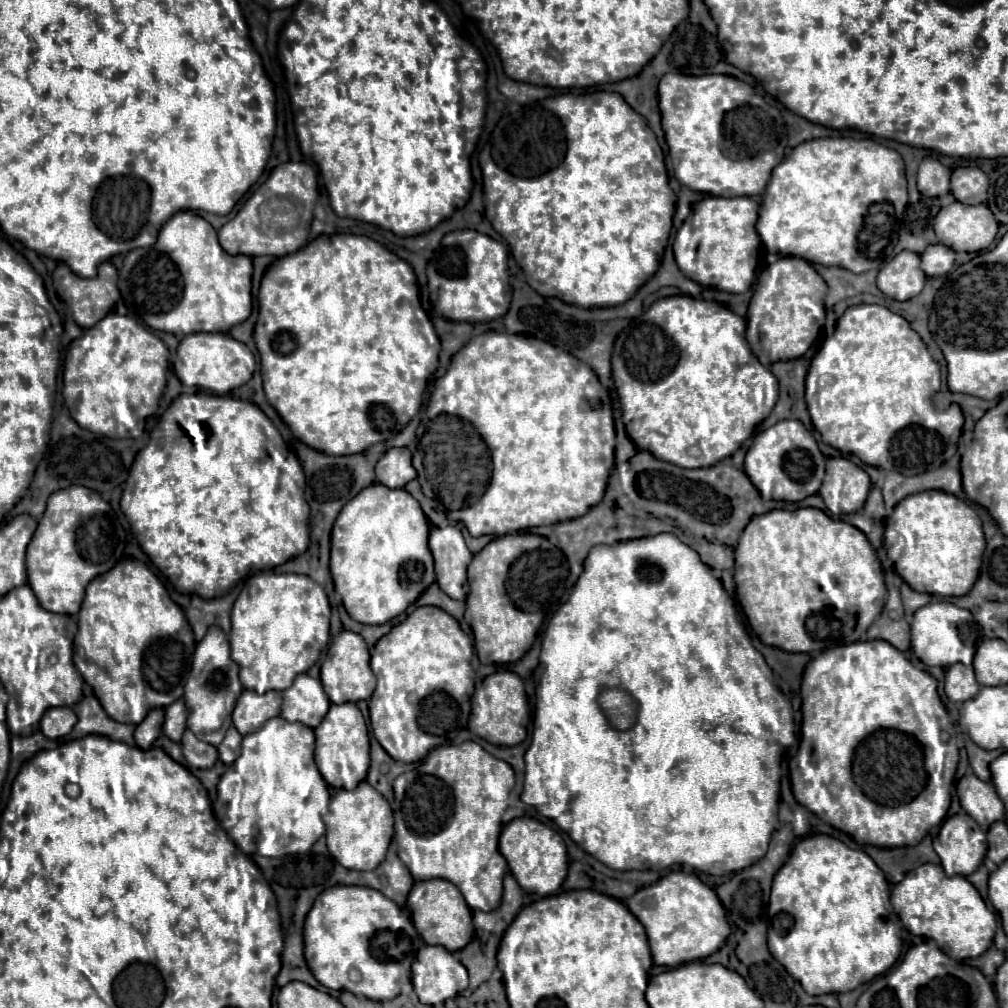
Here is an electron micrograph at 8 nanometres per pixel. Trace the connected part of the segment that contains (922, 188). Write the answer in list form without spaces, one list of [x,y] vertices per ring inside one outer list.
[[[926,157],[918,167],[918,191],[926,197],[942,197],[950,191],[950,169],[938,159]]]

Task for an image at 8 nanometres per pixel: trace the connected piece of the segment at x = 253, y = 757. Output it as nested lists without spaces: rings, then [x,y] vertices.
[[[274,717],[256,733],[244,737],[240,757],[226,769],[218,783],[214,815],[234,839],[238,849],[242,849],[246,855],[284,857],[306,853],[318,841],[318,837],[324,835],[326,827],[322,817],[328,813],[328,801],[328,785],[314,763],[314,731],[308,725],[288,723],[284,717]]]

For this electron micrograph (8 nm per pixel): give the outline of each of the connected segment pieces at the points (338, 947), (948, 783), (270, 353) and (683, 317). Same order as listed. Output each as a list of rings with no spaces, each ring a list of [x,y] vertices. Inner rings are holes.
[[[336,885],[326,889],[314,901],[314,907],[304,923],[304,957],[312,975],[328,989],[344,989],[354,995],[364,995],[372,1001],[394,999],[400,993],[402,983],[410,981],[410,967],[420,949],[414,945],[422,943],[412,919],[392,899],[370,887]]]
[[[856,641],[816,655],[806,665],[800,695],[801,739],[798,752],[789,764],[793,794],[800,805],[828,825],[852,835],[856,843],[874,847],[918,845],[932,827],[942,823],[951,804],[959,749],[954,725],[936,691],[936,679],[930,673],[914,667],[888,641]]]
[[[320,235],[298,253],[286,255],[268,267],[258,293],[260,315],[254,329],[254,339],[260,356],[260,371],[266,399],[274,405],[274,409],[286,421],[296,439],[326,455],[354,455],[366,451],[376,443],[392,439],[410,423],[410,419],[418,413],[422,405],[422,393],[426,389],[428,377],[436,371],[440,353],[439,338],[430,317],[420,303],[418,290],[416,275],[410,265],[400,261],[394,253],[390,253],[366,235]]]
[[[674,295],[656,301],[646,313],[642,313],[636,323],[634,319],[630,325],[618,335],[614,353],[612,353],[612,379],[618,391],[618,397],[621,405],[622,421],[626,425],[628,437],[634,441],[634,445],[642,451],[652,451],[654,457],[672,463],[672,465],[682,465],[688,469],[696,467],[710,467],[716,465],[718,461],[730,457],[756,429],[758,423],[762,423],[776,404],[778,398],[778,382],[769,368],[764,367],[754,353],[750,351],[750,345],[746,341],[746,321],[744,317],[732,313],[726,305],[720,305],[716,301],[702,301],[688,295]]]

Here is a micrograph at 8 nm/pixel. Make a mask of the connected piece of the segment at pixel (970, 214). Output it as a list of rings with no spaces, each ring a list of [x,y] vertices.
[[[952,203],[938,211],[934,231],[940,243],[954,251],[982,251],[994,243],[998,221],[986,205]]]

